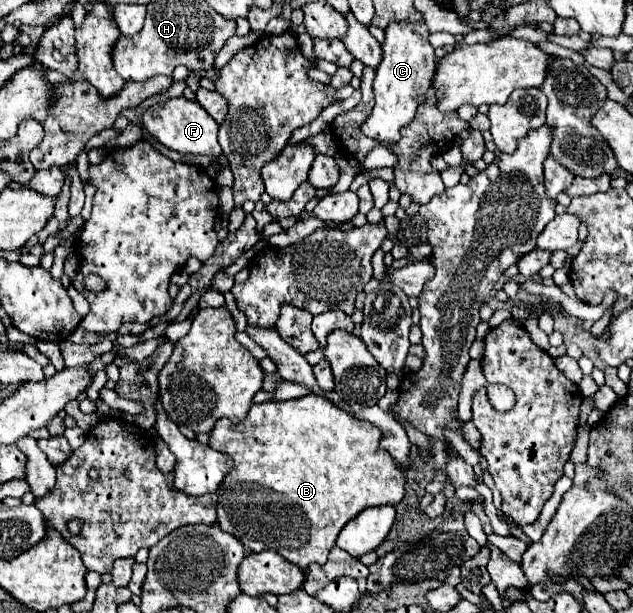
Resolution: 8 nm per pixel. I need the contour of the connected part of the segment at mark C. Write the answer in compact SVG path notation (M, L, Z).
M390 22L384 30L384 56L380 66L376 68L376 80L374 80L374 94L376 94L376 106L362 124L362 132L368 138L374 138L378 142L394 144L400 138L400 128L406 126L414 114L420 102L424 100L426 90L432 86L434 70L436 70L436 56L434 48L428 42L428 28L426 24L412 24L412 22Z

